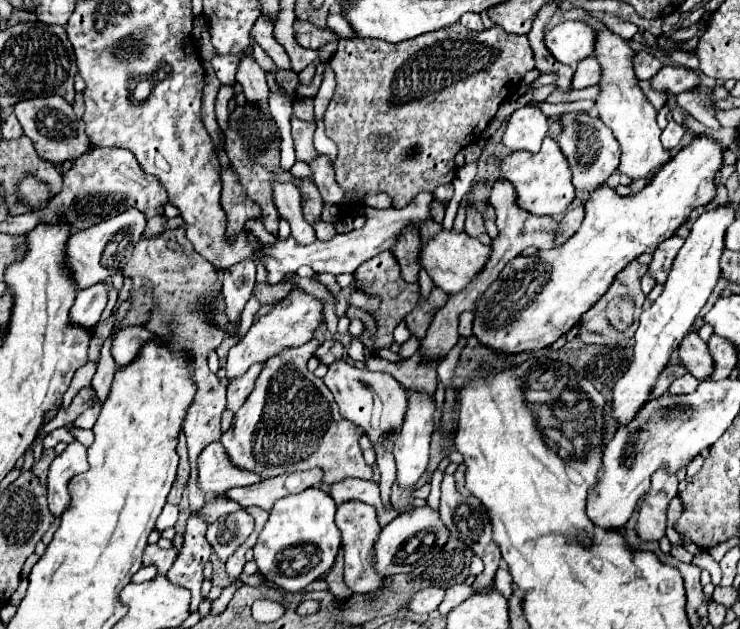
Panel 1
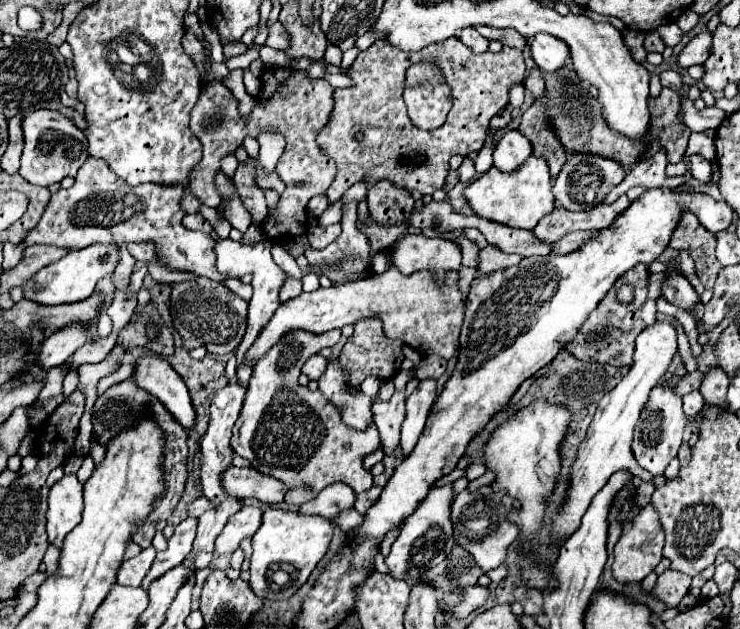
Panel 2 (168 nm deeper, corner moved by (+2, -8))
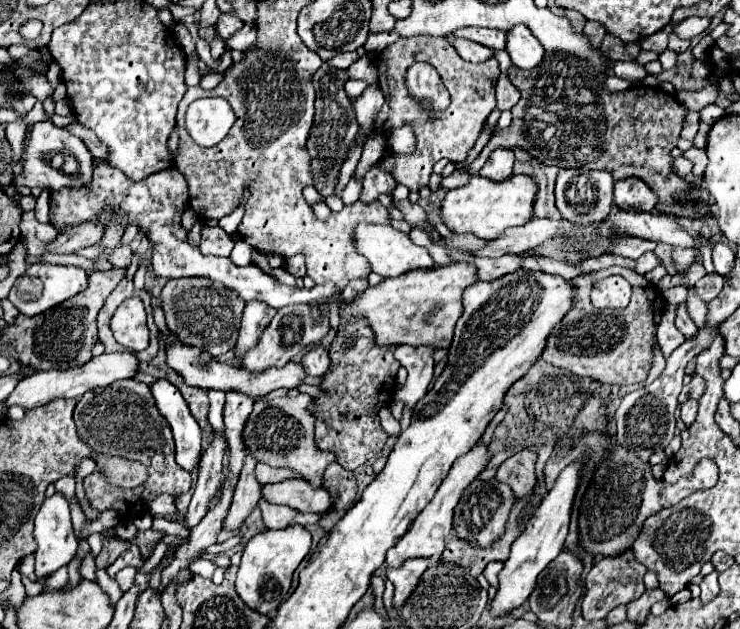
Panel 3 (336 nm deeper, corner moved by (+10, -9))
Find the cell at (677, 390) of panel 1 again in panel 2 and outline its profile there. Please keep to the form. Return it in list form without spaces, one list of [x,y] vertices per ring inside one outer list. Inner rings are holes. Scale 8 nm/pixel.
[[[698,390],[682,396],[682,402],[684,402],[684,412],[686,416],[692,416],[694,412],[700,412],[702,406],[704,406],[704,400],[702,400],[702,394]]]

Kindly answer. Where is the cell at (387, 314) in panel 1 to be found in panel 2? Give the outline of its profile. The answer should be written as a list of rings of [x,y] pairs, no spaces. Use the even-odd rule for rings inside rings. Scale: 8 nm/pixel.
[[[362,318],[354,324],[354,334],[344,344],[338,360],[340,360],[340,364],[344,364],[344,370],[348,370],[350,384],[360,386],[362,380],[370,374],[378,376],[380,380],[392,378],[400,370],[404,354],[402,354],[402,344],[398,344],[396,340],[386,338],[382,322],[378,318]]]

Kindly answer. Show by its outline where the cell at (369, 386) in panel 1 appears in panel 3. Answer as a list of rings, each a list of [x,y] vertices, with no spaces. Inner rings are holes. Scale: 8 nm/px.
[[[314,345],[308,353],[304,353],[300,363],[306,373],[316,373],[320,377],[322,373],[326,373],[326,367],[330,365],[330,357],[322,345]]]

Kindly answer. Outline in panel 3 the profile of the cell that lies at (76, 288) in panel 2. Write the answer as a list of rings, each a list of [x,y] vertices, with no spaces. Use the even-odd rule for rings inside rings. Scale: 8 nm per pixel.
[[[40,263],[40,265],[30,267],[26,273],[42,279],[42,283],[44,283],[42,295],[38,299],[30,301],[30,303],[22,303],[22,299],[16,299],[16,287],[12,287],[8,299],[14,303],[14,307],[22,315],[28,315],[28,317],[44,313],[46,309],[78,295],[88,285],[86,271],[82,271],[78,267],[62,267],[62,265]]]

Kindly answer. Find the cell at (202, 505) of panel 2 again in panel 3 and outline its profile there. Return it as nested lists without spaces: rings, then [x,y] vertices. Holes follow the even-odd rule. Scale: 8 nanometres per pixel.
[[[158,495],[148,503],[148,513],[150,515],[172,515],[176,513],[176,505],[172,501],[172,495]]]

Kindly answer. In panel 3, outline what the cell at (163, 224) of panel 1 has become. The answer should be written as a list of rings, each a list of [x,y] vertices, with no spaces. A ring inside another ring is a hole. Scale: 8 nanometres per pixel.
[[[120,245],[114,249],[112,255],[108,255],[108,261],[114,265],[114,267],[128,267],[130,265],[130,257],[132,257],[132,251],[128,245]]]

